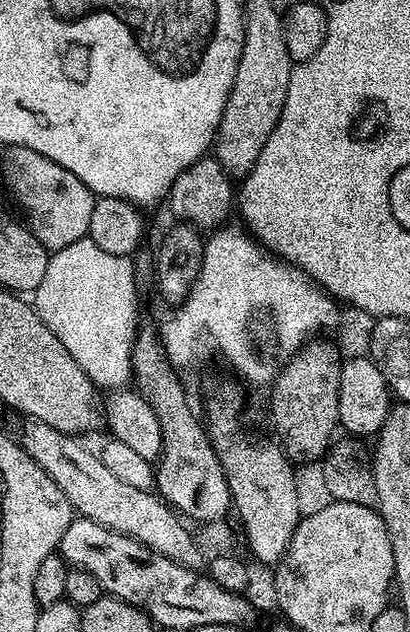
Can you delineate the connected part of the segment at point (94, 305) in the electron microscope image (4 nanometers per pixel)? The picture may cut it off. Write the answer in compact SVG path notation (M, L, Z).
M90 239L77 240L72 242L72 246L64 246L58 252L53 253L48 262L48 270L44 270L44 279L40 281L40 286L32 293L32 307L38 313L48 330L52 330L56 334L56 338L60 338L60 342L64 342L64 350L68 350L72 354L72 358L76 358L76 362L88 374L88 378L99 389L105 390L121 390L125 389L132 380L132 369L130 367L130 359L132 358L132 350L134 349L134 338L140 327L138 321L138 280L134 277L133 259L125 256L117 256L116 254L108 254L104 250L100 250L100 246L96 246L96 242Z

